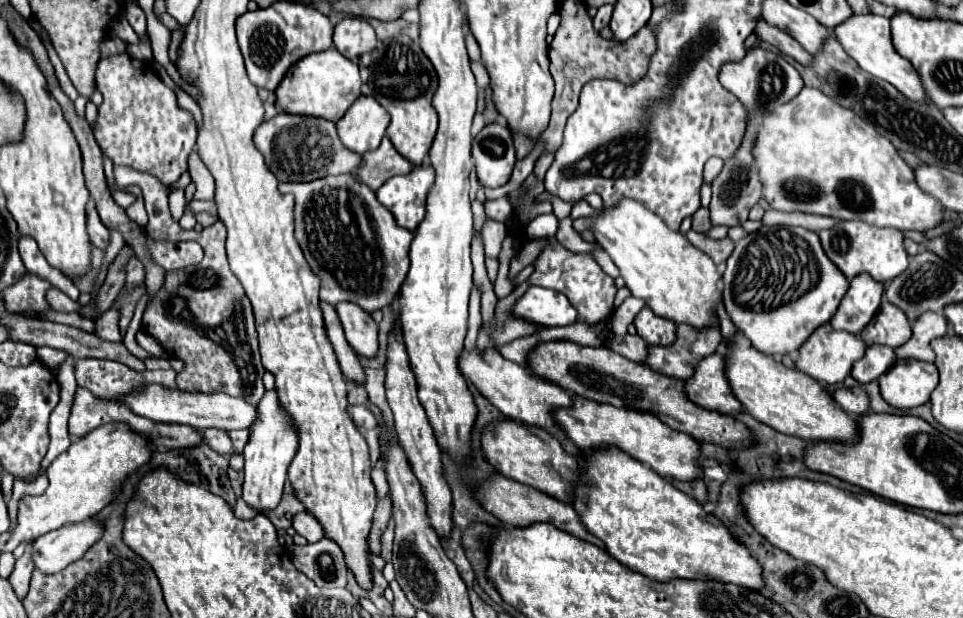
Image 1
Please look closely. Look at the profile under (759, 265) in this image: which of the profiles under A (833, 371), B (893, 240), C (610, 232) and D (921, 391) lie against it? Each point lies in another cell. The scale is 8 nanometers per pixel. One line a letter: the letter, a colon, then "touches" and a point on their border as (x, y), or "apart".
A: touches (812, 332)
B: touches (830, 260)
C: touches (722, 286)
D: apart

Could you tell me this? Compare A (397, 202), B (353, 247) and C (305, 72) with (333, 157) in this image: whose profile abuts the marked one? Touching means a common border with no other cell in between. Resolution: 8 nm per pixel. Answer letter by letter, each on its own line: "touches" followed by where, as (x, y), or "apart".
A: apart
B: touches (317, 178)
C: touches (307, 115)

